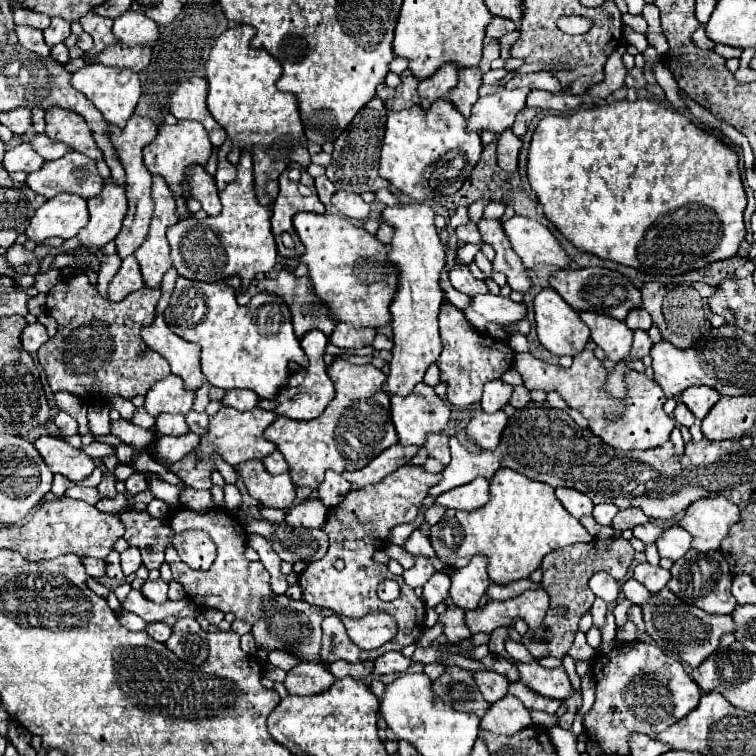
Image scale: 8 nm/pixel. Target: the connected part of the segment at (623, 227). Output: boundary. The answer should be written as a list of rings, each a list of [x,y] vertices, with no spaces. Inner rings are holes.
[[[622,100],[622,102],[604,104],[604,106],[586,108],[586,110],[582,108],[582,110],[574,112],[572,116],[544,116],[532,134],[526,174],[528,174],[532,190],[538,196],[538,202],[544,208],[546,218],[560,230],[560,234],[568,242],[572,242],[578,250],[594,254],[602,260],[618,262],[618,264],[636,268],[640,272],[650,270],[650,274],[656,278],[686,274],[690,270],[700,270],[706,264],[732,258],[732,256],[736,256],[738,246],[746,236],[746,228],[744,228],[744,220],[742,220],[742,214],[746,208],[746,194],[744,194],[742,180],[740,180],[736,150],[726,146],[716,136],[706,134],[700,126],[690,122],[686,116],[682,116],[670,108],[664,108],[658,100],[634,100],[634,102]]]

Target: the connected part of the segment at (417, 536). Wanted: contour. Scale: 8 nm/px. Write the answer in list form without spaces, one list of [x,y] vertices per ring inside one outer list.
[[[416,528],[412,534],[410,534],[410,538],[408,538],[408,542],[404,544],[404,548],[412,554],[412,556],[416,556],[416,554],[422,554],[422,556],[428,556],[428,558],[434,558],[434,566],[438,568],[438,570],[442,570],[442,568],[446,568],[438,558],[436,558],[436,554],[434,554],[434,550],[432,550],[432,546],[430,546],[430,540],[428,540],[428,536],[424,536],[422,534],[422,530],[420,528]]]

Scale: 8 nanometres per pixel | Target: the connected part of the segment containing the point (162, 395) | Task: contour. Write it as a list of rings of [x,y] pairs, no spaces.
[[[170,374],[148,390],[144,408],[152,416],[158,416],[162,412],[188,414],[192,410],[192,402],[194,402],[194,392],[182,386],[182,378]]]

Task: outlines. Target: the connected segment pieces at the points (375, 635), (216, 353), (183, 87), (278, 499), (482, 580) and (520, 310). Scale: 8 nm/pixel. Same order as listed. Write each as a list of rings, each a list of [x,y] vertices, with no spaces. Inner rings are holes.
[[[368,614],[360,620],[340,618],[348,636],[362,649],[376,649],[390,641],[397,632],[397,624],[388,614]]]
[[[180,276],[170,304],[164,310],[164,318],[174,334],[200,344],[206,380],[224,390],[248,388],[260,398],[274,398],[288,380],[288,362],[294,360],[300,366],[308,364],[300,340],[292,330],[290,308],[282,298],[270,292],[262,292],[262,302],[250,300],[248,306],[240,306],[234,298],[234,290],[224,282],[208,284]]]
[[[190,78],[182,82],[178,90],[172,94],[170,112],[178,120],[188,118],[200,122],[206,128],[214,148],[220,148],[222,142],[226,140],[226,132],[218,126],[218,122],[214,122],[212,114],[206,110],[206,90],[208,82],[204,78]]]
[[[248,460],[236,468],[248,488],[248,494],[258,500],[260,506],[282,510],[292,508],[296,500],[296,488],[290,480],[290,474],[274,476],[264,468],[262,460]]]
[[[476,554],[468,566],[450,572],[450,580],[452,580],[450,598],[458,608],[474,610],[478,606],[480,598],[484,596],[486,588],[490,586],[486,568],[488,568],[486,556]]]
[[[476,294],[470,296],[470,304],[462,310],[466,314],[466,320],[482,332],[482,328],[488,322],[496,324],[512,324],[526,316],[526,306],[516,304],[510,298],[494,296],[494,294]]]

